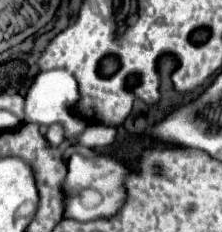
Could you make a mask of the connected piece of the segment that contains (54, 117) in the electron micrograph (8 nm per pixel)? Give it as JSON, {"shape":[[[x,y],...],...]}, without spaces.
{"shape":[[[52,69],[52,71],[42,71],[32,87],[28,89],[26,95],[26,123],[38,123],[38,125],[52,125],[52,123],[60,123],[64,129],[64,137],[76,145],[76,137],[80,137],[84,133],[84,129],[88,127],[88,123],[80,117],[80,113],[76,111],[80,93],[78,93],[78,81],[74,79],[72,73],[68,73],[66,69]]]}

